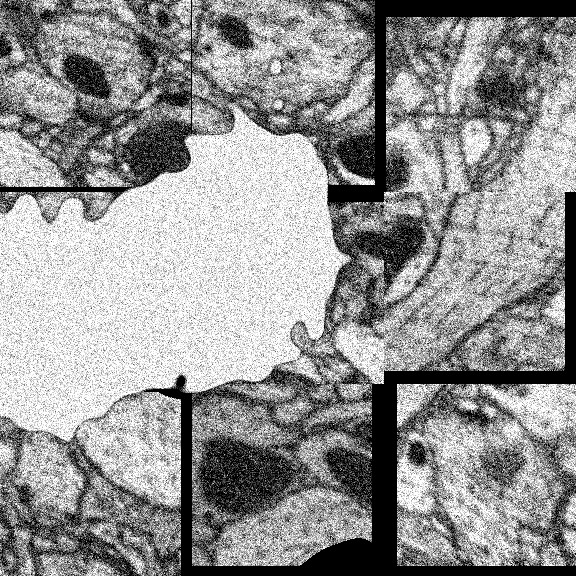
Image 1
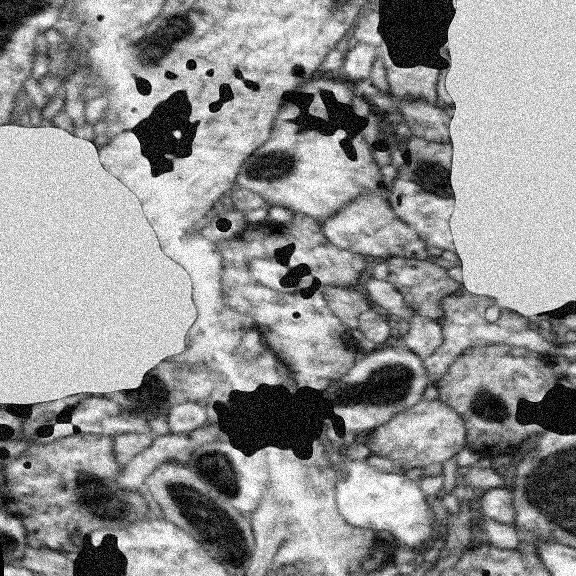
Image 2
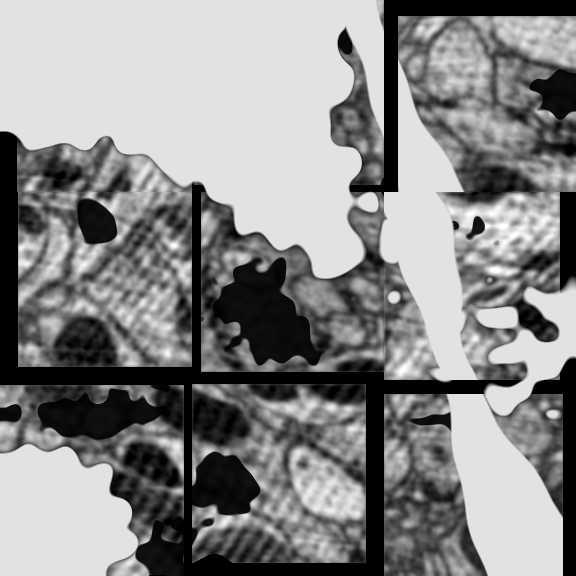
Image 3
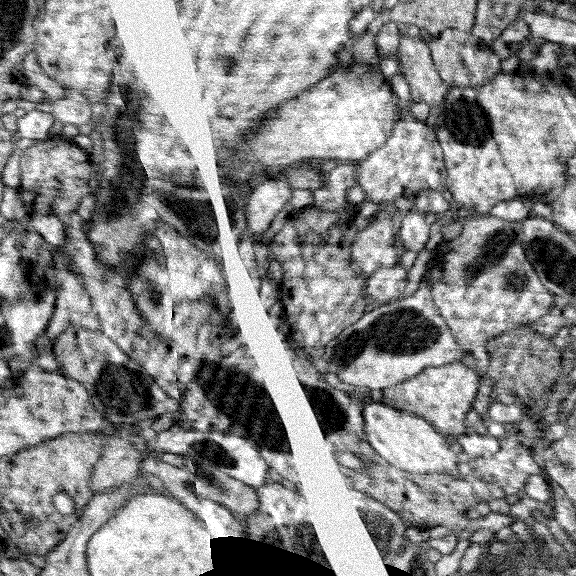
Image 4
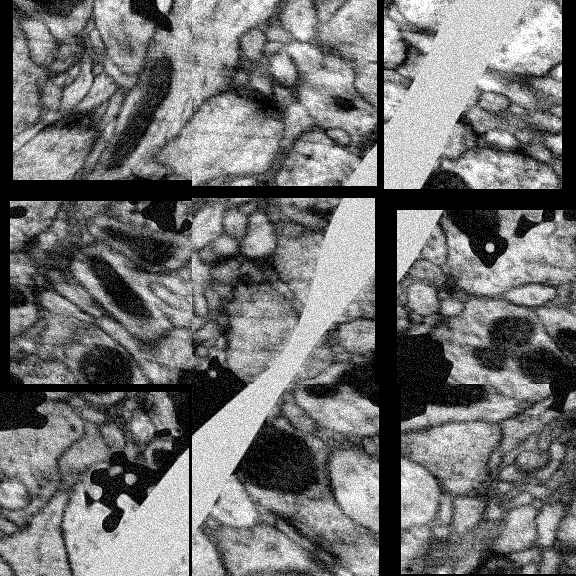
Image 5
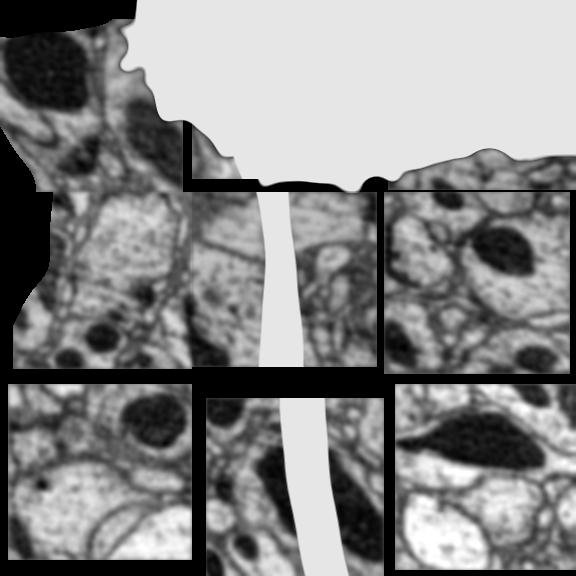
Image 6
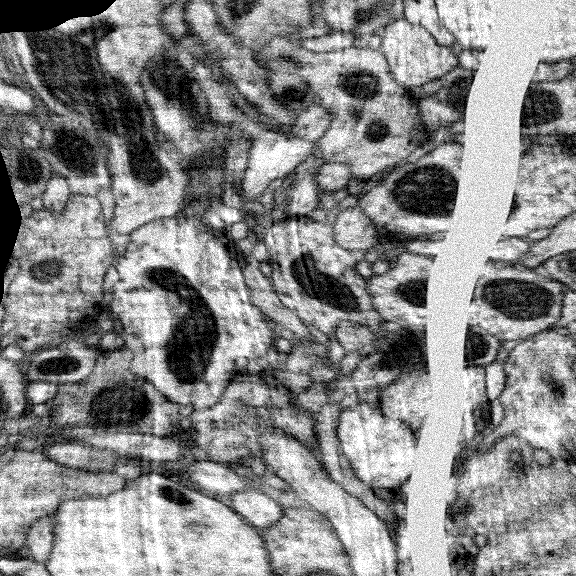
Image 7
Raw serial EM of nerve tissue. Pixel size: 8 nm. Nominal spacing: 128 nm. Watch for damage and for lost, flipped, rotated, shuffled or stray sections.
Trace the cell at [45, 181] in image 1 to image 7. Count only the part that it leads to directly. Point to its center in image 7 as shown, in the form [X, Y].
[384, 453]

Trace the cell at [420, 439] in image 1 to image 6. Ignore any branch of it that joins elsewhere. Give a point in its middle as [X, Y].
[331, 259]

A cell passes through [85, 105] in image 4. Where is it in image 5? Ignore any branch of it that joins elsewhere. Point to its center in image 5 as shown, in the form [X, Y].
[100, 89]

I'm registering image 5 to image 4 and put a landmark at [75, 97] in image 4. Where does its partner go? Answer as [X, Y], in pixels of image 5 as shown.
[116, 59]

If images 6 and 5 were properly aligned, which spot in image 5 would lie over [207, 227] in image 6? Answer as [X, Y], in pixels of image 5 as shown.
[141, 151]

